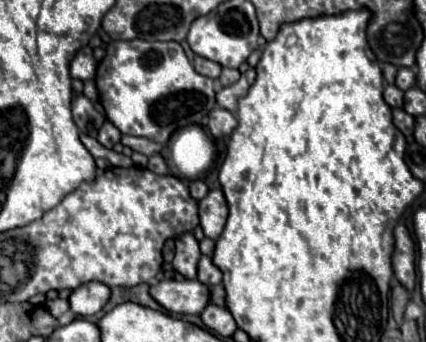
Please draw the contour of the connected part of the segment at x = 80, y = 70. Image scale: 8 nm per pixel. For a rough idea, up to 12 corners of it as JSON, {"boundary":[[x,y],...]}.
{"boundary":[[89,46],[71,62],[71,78],[95,78],[97,62]]}

